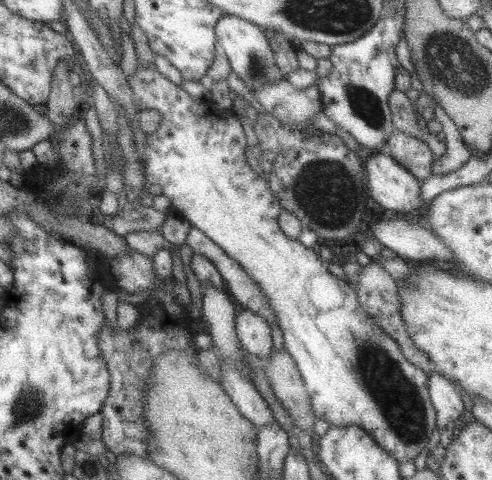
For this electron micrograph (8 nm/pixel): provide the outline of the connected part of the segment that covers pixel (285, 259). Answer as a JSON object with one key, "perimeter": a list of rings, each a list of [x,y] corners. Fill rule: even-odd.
{"perimeter":[[[137,62],[137,67],[133,75],[127,75],[127,82],[129,88],[133,92],[133,100],[137,104],[139,111],[142,110],[157,110],[161,114],[161,121],[155,131],[153,131],[147,139],[145,139],[145,147],[143,147],[143,156],[145,156],[144,178],[150,184],[157,184],[161,188],[161,192],[171,202],[172,213],[178,214],[181,218],[185,218],[190,226],[195,226],[197,230],[201,230],[202,234],[213,242],[231,261],[234,261],[244,272],[249,276],[249,279],[257,286],[261,292],[264,300],[269,304],[270,310],[276,315],[278,321],[278,328],[282,332],[283,348],[291,355],[293,362],[297,366],[297,371],[300,373],[303,385],[309,392],[312,410],[317,419],[324,420],[329,425],[333,426],[347,426],[355,425],[367,431],[371,435],[371,439],[387,451],[393,459],[397,460],[397,464],[405,462],[414,458],[425,448],[427,440],[431,431],[436,426],[435,411],[430,401],[428,393],[428,376],[426,376],[420,368],[407,361],[403,356],[397,342],[393,340],[385,331],[377,325],[373,318],[369,317],[363,311],[356,299],[356,289],[351,288],[343,280],[338,280],[327,271],[326,265],[322,263],[319,258],[313,253],[310,248],[305,248],[297,239],[289,239],[283,235],[281,229],[278,227],[278,214],[282,211],[281,205],[269,186],[267,180],[263,176],[259,176],[257,172],[251,170],[251,166],[247,164],[245,150],[247,146],[245,143],[245,135],[243,135],[243,128],[239,124],[239,118],[235,118],[233,109],[219,109],[215,103],[207,99],[197,99],[191,97],[187,92],[183,91],[181,87],[176,86],[169,81],[165,76],[161,75],[153,63],[141,65]]]}

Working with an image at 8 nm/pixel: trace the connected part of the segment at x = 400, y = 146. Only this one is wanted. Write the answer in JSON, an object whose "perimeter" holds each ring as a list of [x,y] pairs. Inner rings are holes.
{"perimeter":[[[393,129],[385,139],[385,151],[395,159],[409,174],[417,180],[425,180],[431,175],[431,163],[434,161],[429,147],[415,135],[409,135]]]}

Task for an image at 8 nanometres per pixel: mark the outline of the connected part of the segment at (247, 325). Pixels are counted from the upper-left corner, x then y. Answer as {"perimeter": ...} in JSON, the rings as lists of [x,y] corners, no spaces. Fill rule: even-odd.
{"perimeter":[[[238,310],[234,329],[240,348],[259,358],[267,358],[272,352],[271,327],[265,319],[249,310]]]}

